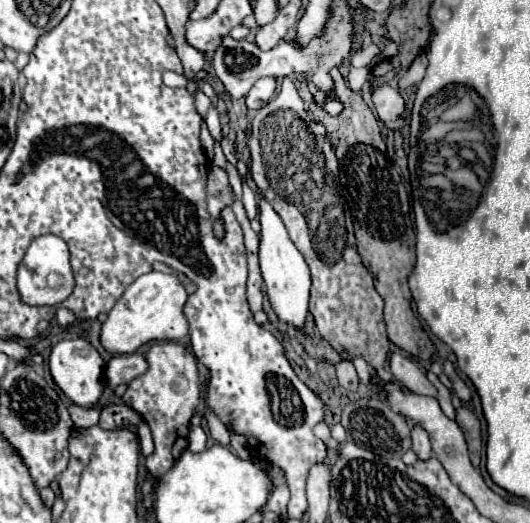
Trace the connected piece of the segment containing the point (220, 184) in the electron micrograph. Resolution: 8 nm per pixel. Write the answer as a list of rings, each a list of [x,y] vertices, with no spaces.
[[[211,168],[209,182],[207,182],[207,204],[209,204],[211,216],[215,220],[215,234],[219,238],[223,236],[221,224],[219,224],[219,212],[223,206],[231,206],[231,202],[233,202],[233,192],[231,192],[227,174],[221,168]]]

